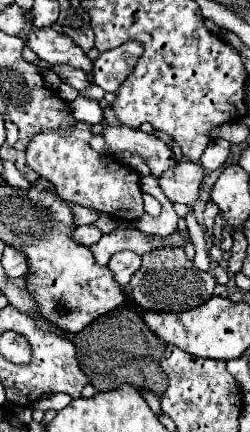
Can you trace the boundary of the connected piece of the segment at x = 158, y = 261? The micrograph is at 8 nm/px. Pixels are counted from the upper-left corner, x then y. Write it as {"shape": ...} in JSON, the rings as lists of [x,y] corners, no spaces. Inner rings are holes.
{"shape":[[[156,248],[142,256],[142,266],[132,276],[128,290],[142,310],[152,312],[184,312],[202,306],[214,294],[214,276],[194,268],[182,248]]]}

